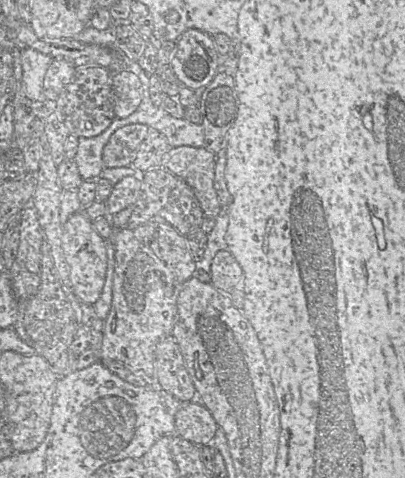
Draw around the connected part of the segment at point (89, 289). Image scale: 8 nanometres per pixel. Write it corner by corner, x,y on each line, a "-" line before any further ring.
79,211
63,224
62,247
73,292
83,302
93,305
99,299
106,279
107,241
95,230
92,220

